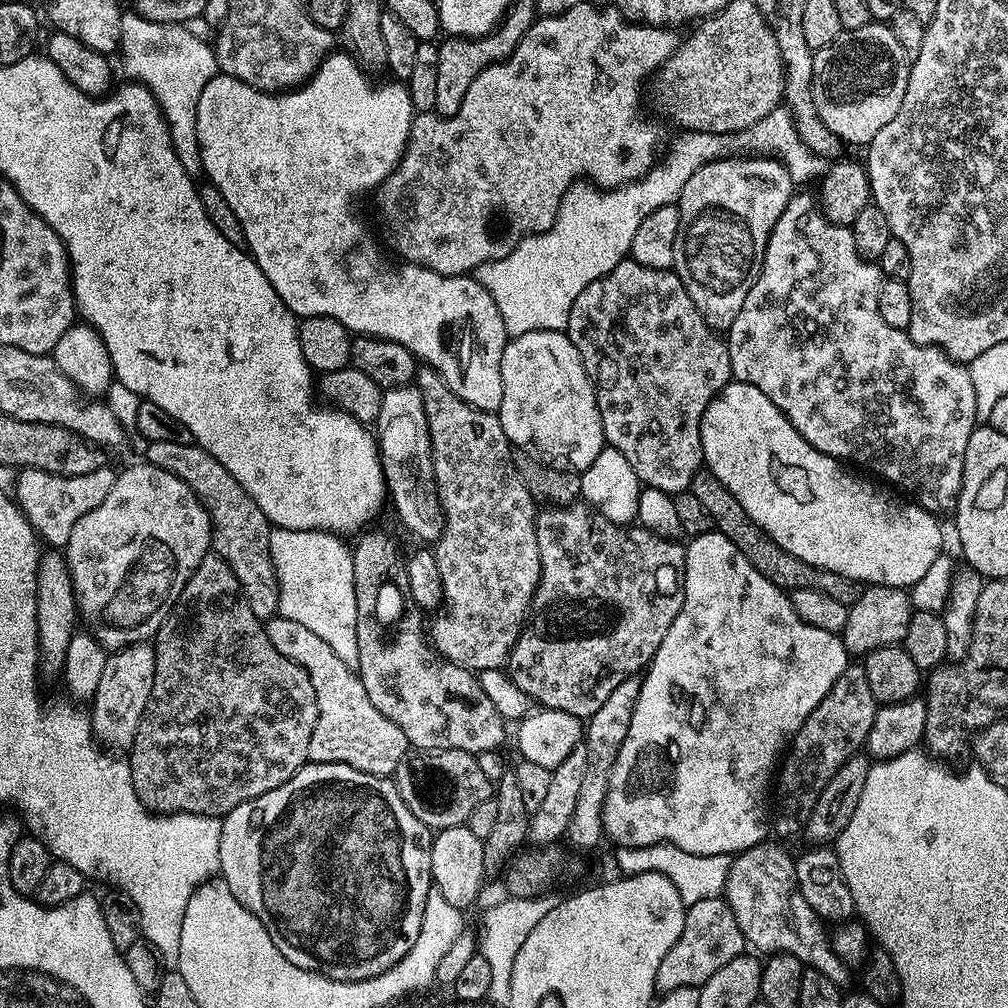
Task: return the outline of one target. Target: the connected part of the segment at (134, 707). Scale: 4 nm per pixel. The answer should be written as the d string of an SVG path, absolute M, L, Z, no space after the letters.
M148 642L130 644L125 648L115 649L109 655L102 670L102 679L98 682L98 690L90 701L92 731L105 749L131 749L138 722L146 710L146 702L150 702L150 690L154 686L155 657L155 647Z

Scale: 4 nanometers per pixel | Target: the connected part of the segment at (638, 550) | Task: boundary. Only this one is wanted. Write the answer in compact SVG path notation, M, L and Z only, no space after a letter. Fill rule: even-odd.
M583 502L541 507L536 513L536 533L538 534L538 554L540 555L540 581L532 595L532 604L528 607L528 619L524 621L524 629L520 631L520 636L514 642L508 655L506 673L509 679L517 684L518 689L525 692L529 701L536 703L537 700L537 705L540 708L557 708L566 714L587 718L594 714L594 710L598 710L598 706L602 706L602 702L606 702L607 696L623 680L643 673L647 669L658 646L662 646L662 638L666 638L674 618L678 618L678 610L682 610L684 601L685 545L656 536L639 526L627 528L625 525L610 522L597 508ZM632 620L640 620L640 624L636 624L636 628L632 628ZM612 660L616 660L616 664L620 664L620 668L612 668Z

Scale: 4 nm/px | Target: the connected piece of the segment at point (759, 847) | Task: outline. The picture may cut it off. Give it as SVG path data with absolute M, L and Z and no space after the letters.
M756 844L746 849L732 860L722 896L728 901L730 910L734 910L734 918L738 918L738 926L751 947L753 944L761 948L764 954L794 954L794 958L820 971L830 981L839 986L846 985L850 968L838 958L825 925L806 898L802 898L802 890L796 884L793 853L776 844Z

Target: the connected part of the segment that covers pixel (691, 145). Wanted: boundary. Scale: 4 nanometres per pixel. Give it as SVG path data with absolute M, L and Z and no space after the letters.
M787 106L770 110L770 114L766 114L766 118L754 122L754 126L750 126L746 130L726 134L685 131L680 135L682 136L673 142L672 149L668 152L668 161L665 162L664 168L653 166L641 180L607 190L595 187L588 182L573 184L571 190L562 198L560 215L552 223L550 231L537 232L528 236L513 252L506 254L506 258L486 262L476 269L474 273L476 280L487 290L490 298L494 298L494 306L498 306L498 314L502 314L502 322L506 326L509 337L530 334L538 330L558 332L567 329L574 298L578 298L578 294L582 294L582 290L586 290L586 286L590 286L590 282L610 274L610 270L614 270L614 266L618 266L625 260L631 253L634 234L637 233L638 226L642 226L644 219L650 214L654 214L654 210L676 204L686 182L690 182L690 174L702 170L702 166L715 160L727 160L729 157L743 158L753 154L779 158L786 166L793 185L796 186L808 186L811 180L819 181L830 167L829 161L825 157L820 156L810 146L806 146L806 142L802 142L802 138L798 134L798 126Z

